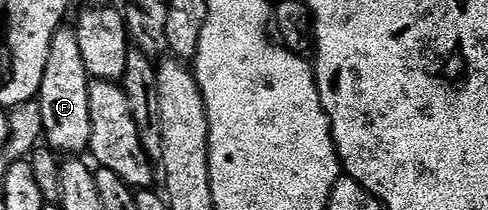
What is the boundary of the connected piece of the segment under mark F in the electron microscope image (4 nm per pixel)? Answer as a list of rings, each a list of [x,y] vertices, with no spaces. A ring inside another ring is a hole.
[[[61,26],[52,36],[50,58],[46,58],[46,74],[42,74],[40,109],[42,110],[43,139],[47,147],[57,154],[76,158],[89,151],[90,126],[90,77],[86,62],[82,62],[82,50],[78,46],[75,27]]]

